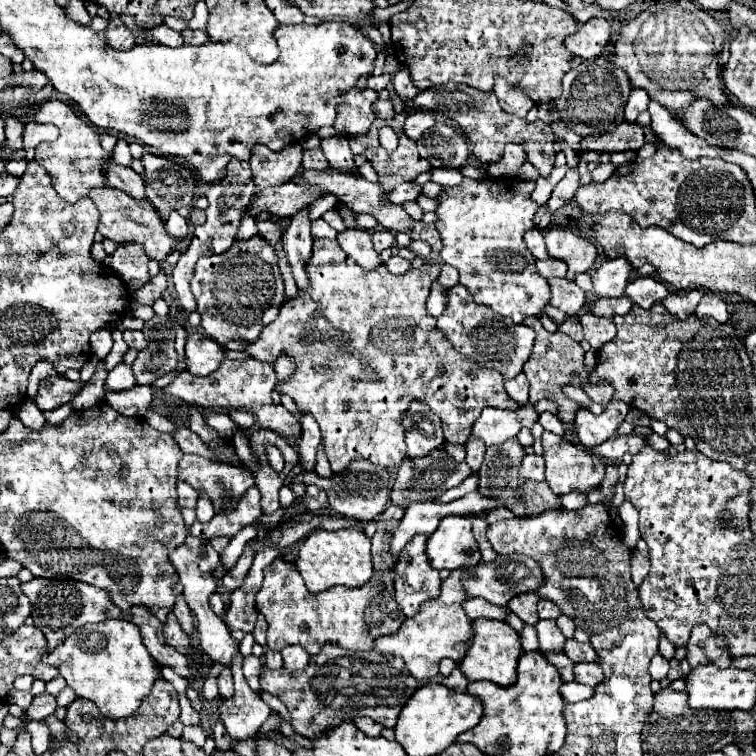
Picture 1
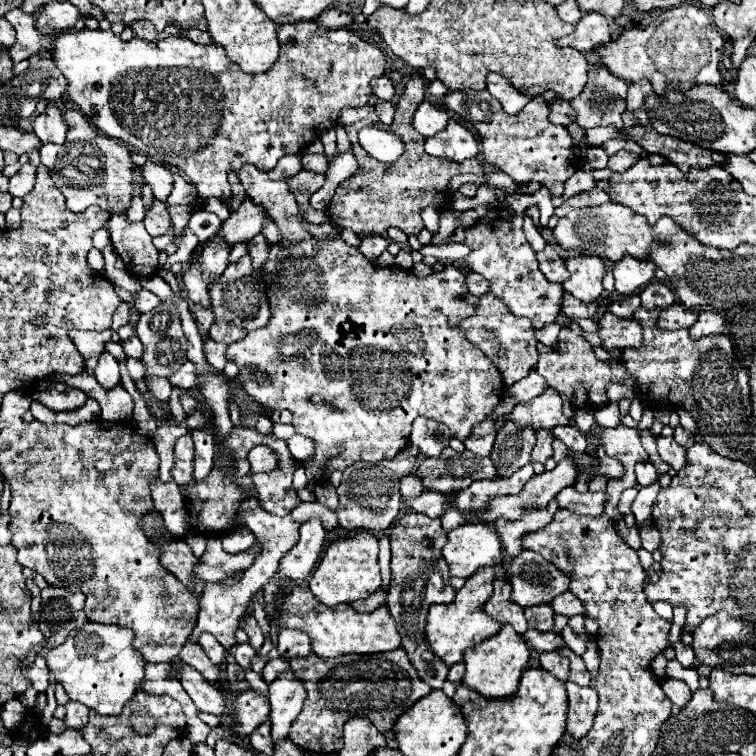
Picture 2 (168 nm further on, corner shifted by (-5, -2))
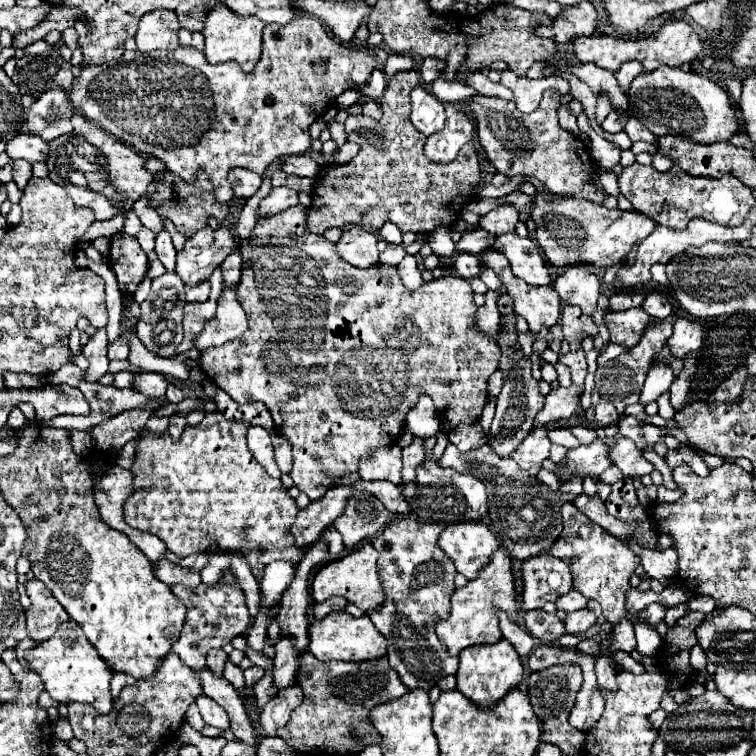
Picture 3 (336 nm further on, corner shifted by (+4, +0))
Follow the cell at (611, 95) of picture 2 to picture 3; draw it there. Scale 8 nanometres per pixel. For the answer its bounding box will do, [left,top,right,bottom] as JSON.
[595,94,611,126]

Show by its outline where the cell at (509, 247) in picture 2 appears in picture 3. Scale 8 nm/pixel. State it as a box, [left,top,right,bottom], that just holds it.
[487,252,561,334]

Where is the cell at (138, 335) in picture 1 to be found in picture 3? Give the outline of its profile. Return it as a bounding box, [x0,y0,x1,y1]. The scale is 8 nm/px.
[109,338,129,360]

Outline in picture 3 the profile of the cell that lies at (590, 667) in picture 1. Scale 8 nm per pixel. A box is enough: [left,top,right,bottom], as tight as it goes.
[529,664,583,744]

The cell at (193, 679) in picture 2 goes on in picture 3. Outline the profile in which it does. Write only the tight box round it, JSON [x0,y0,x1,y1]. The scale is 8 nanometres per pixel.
[195,694,229,730]

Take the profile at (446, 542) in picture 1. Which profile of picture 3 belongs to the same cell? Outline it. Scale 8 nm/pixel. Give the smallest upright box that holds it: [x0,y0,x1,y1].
[439,522,499,580]

